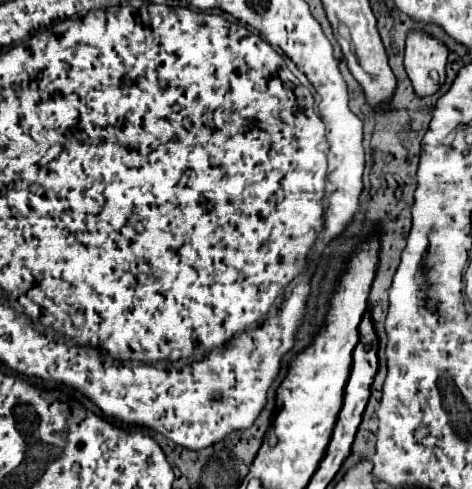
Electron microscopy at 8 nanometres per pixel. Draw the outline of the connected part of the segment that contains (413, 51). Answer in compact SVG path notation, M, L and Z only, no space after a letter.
M416 31L408 33L404 67L412 81L414 93L418 97L428 97L438 91L438 85L434 85L428 77L430 71L438 71L440 83L444 83L446 57L448 57L448 49L438 39L428 37L426 33L416 33Z

